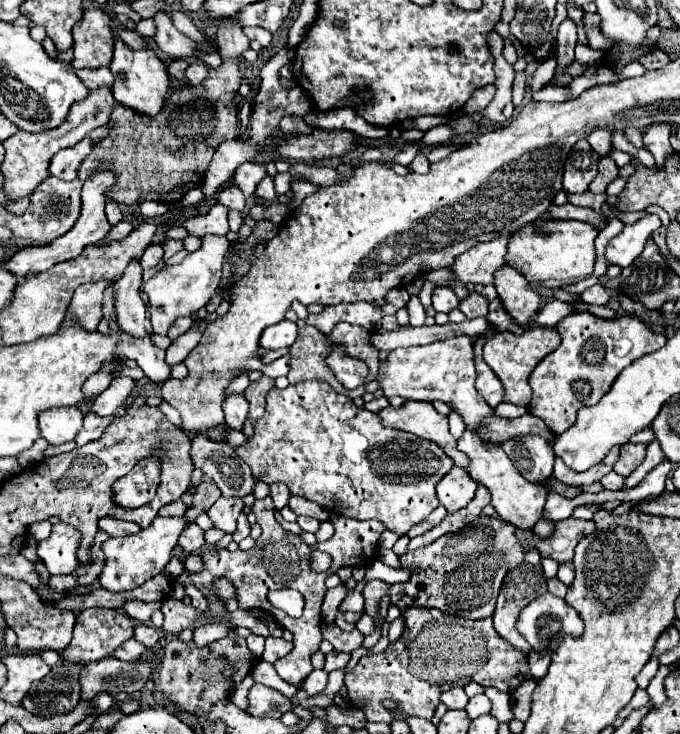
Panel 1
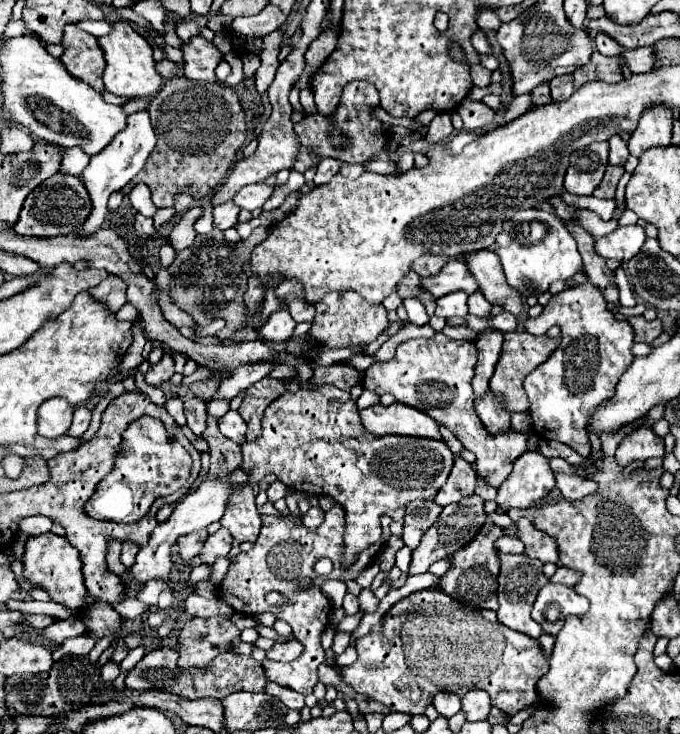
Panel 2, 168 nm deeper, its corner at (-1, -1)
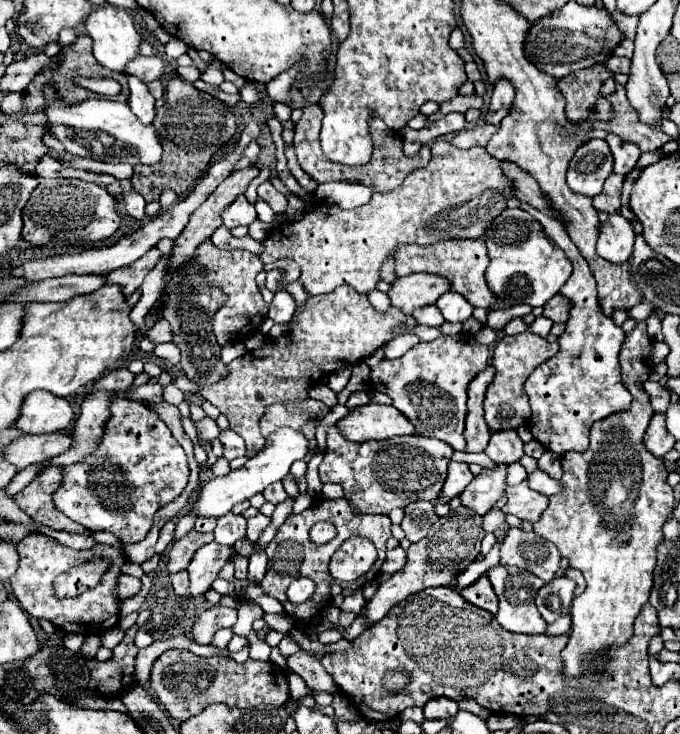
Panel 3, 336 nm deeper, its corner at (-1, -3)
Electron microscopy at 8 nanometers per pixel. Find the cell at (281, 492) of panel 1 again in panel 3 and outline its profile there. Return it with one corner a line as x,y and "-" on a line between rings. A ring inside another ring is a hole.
278,481
278,483
272,483
272,485
268,485
268,489
264,489
264,491
262,491
262,495
266,497
266,501
270,501
270,503
274,503
274,505
282,503
282,501
288,497
280,481

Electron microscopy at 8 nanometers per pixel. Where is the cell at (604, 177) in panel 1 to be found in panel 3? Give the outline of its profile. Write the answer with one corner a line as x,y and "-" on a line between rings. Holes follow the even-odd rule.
612,173
612,177
608,177
608,181
604,183
602,193
594,197
594,207
596,207
596,211
604,211
604,213
620,213
622,183
624,183
624,177
622,177
622,175

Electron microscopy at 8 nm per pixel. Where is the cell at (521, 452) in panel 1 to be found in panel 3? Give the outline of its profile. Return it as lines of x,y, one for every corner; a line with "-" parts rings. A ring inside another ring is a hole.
528,481
508,487
506,495
508,495
508,503
502,507
502,511
516,515
522,521
530,521
532,525
542,517
542,513
548,507
548,497
532,491
528,487

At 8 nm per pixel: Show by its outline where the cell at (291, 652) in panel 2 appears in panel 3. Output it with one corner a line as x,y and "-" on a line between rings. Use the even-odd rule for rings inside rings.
298,651
296,655
288,657
286,663
288,663
290,671
298,673
306,681
308,689
326,691
326,693
336,695
336,683
332,681
332,677
326,673
326,669
320,665
320,661
316,657
312,657
304,651

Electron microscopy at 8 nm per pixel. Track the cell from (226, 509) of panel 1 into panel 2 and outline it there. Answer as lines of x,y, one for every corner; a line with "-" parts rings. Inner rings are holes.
220,527
214,535
210,535
210,537
206,539
204,549
200,551
202,561
204,561
206,565
212,565
212,563
216,561
216,557
228,555
228,551
232,549
232,541
234,541
232,535
230,535
224,527

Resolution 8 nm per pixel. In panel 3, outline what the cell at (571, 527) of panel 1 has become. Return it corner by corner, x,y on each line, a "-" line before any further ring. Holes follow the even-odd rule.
512,527
500,549
500,565
518,567
544,581
552,581
560,569
560,551
554,543
542,539
534,531
526,533

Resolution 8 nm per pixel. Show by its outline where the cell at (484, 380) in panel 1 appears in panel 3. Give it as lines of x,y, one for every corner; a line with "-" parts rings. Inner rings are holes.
508,429
508,431
500,431
500,433
492,433
490,443
484,451
494,463
504,463
510,465
514,461
520,461
524,455
524,443
522,439
516,435
516,431

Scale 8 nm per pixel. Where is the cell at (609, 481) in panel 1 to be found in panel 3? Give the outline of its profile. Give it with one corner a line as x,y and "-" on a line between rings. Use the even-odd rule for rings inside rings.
536,469
534,473
528,475
528,483
530,483
532,489
536,489
538,493
542,493
542,495
546,495
546,497
552,497
552,495
556,495
556,493
562,491
562,481
550,479
550,477
548,477
546,473
542,473
540,469

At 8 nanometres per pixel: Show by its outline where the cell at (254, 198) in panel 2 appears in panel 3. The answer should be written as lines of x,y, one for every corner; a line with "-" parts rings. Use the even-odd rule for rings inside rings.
264,181
264,183
258,187
258,197
264,199
264,201
274,209
274,213
284,213
286,207
288,207
286,195
282,195
270,181

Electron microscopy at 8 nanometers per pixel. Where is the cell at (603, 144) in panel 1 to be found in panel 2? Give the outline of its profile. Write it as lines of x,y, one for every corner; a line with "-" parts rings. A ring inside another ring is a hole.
614,135
608,143
610,143
610,157
608,157
610,165
624,165
628,155
630,155
626,149
626,141
622,137

